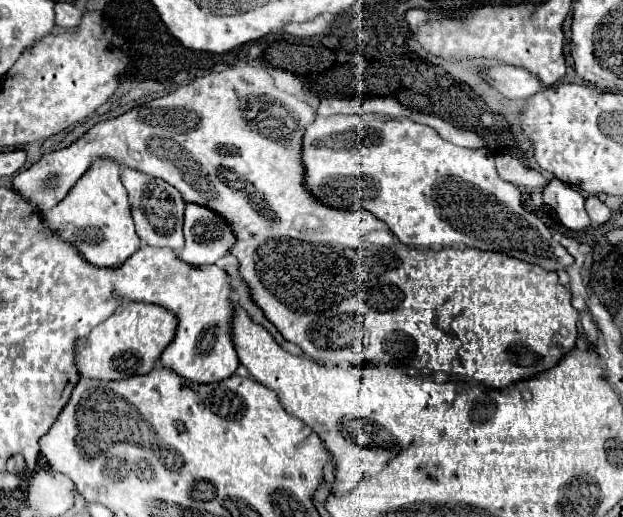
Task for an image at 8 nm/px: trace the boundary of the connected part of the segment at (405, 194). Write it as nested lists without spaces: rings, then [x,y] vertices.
[[[335,114],[317,116],[305,128],[301,162],[305,170],[305,188],[329,208],[347,208],[363,204],[375,218],[383,220],[391,232],[407,246],[453,246],[465,244],[469,248],[493,250],[511,258],[537,264],[543,270],[567,270],[575,258],[553,240],[549,228],[523,204],[519,188],[499,178],[495,170],[495,156],[489,150],[459,148],[443,140],[431,126],[413,122],[409,118],[389,118],[381,114]]]

